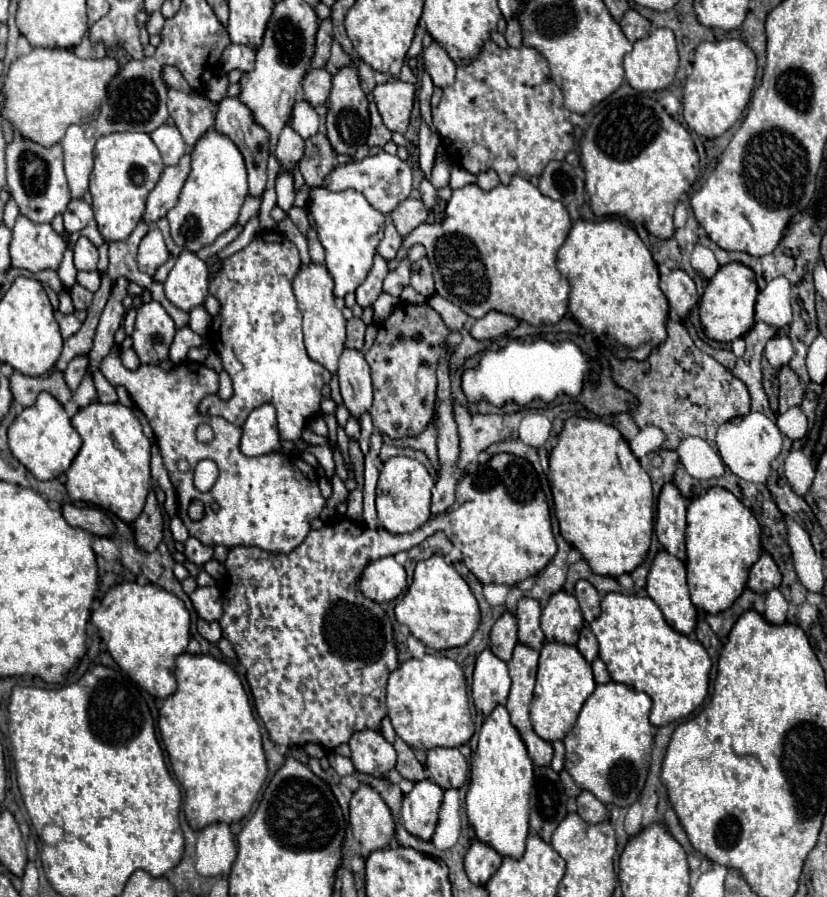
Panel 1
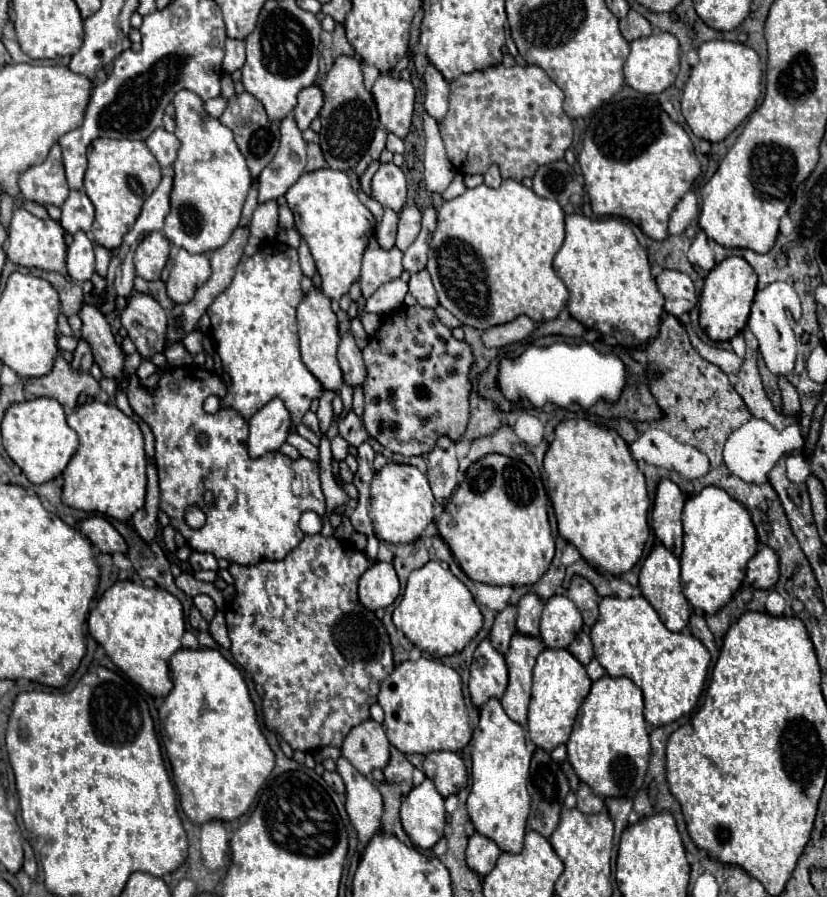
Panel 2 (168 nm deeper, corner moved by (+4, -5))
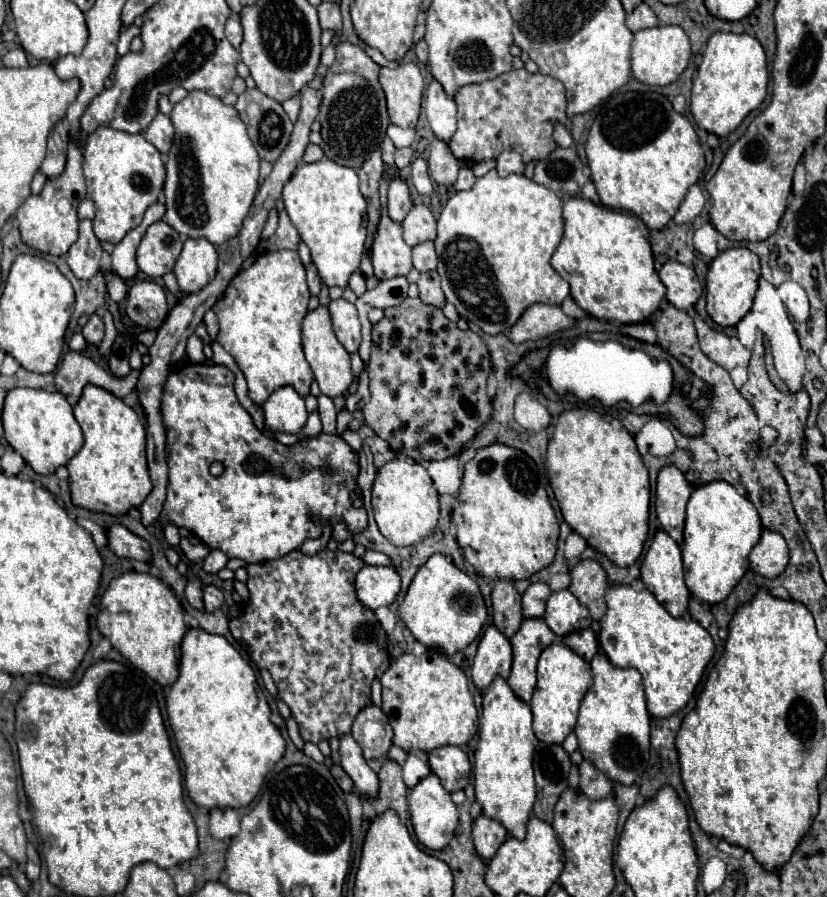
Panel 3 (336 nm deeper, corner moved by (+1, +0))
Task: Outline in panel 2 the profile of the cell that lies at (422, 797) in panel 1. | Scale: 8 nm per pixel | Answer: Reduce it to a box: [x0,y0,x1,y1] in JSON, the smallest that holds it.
[400,779,446,849]

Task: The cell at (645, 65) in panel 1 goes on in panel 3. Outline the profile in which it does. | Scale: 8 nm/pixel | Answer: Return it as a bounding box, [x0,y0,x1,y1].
[631,26,691,86]

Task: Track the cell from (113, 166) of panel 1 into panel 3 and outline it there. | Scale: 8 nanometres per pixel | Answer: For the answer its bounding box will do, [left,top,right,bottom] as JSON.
[83,126,165,244]

